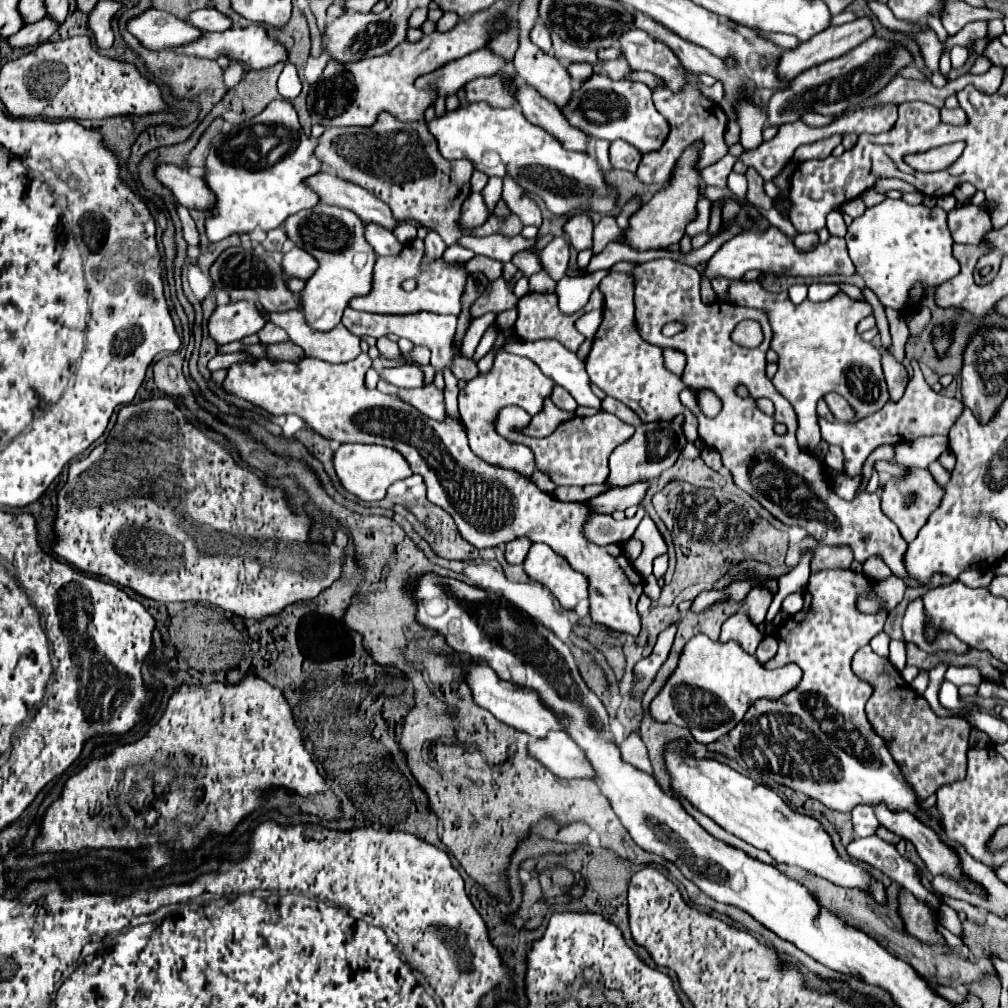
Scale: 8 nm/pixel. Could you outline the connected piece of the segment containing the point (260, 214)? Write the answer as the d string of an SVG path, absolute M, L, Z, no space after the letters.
M282 98L272 100L272 104L268 104L262 114L254 116L244 124L234 126L222 138L216 138L204 164L208 170L204 182L214 194L214 204L208 208L210 216L204 222L208 240L218 242L222 238L228 238L230 234L250 234L256 228L268 232L282 226L282 222L290 214L316 206L318 196L308 186L304 186L304 178L316 174L322 168L322 164L312 154L314 146L316 142L302 132L294 106Z

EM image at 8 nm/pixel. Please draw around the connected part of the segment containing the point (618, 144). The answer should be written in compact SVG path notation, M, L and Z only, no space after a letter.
M616 140L610 144L610 162L614 168L622 168L622 170L630 170L634 172L638 162L640 162L640 152L628 144L628 142L622 142L622 140Z

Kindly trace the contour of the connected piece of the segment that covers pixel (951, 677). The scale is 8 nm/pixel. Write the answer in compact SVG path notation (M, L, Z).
M950 666L946 670L946 676L944 676L948 682L952 682L954 686L964 686L964 684L970 684L970 686L980 686L982 682L982 676L976 668L970 668L970 666Z

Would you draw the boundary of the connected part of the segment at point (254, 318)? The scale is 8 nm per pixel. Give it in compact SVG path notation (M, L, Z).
M234 302L214 308L208 320L208 334L216 344L228 344L256 334L264 322L266 318L262 312L258 312L256 304Z

